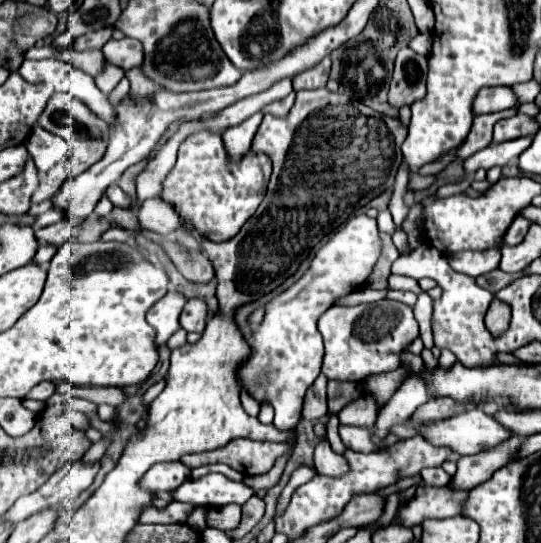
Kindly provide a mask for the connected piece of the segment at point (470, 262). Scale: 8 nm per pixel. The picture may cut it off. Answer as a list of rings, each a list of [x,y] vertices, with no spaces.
[[[501,242],[489,250],[483,252],[459,252],[459,254],[449,254],[447,260],[451,262],[453,270],[459,270],[461,274],[467,276],[483,276],[495,268],[499,268],[501,260]]]

